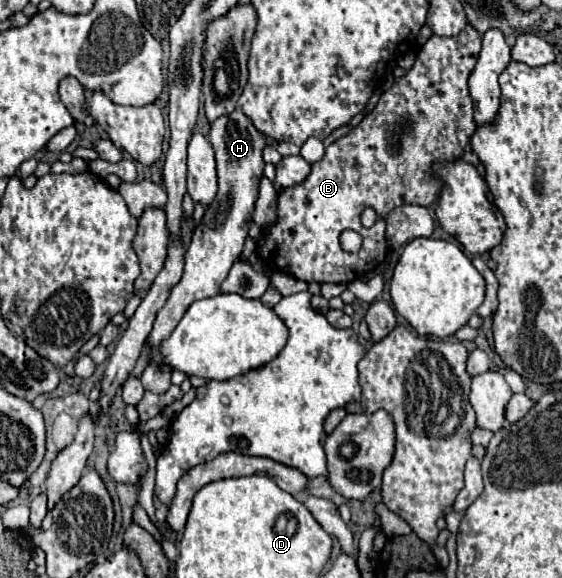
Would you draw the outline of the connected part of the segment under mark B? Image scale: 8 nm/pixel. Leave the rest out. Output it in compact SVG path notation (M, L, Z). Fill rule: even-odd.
M467 25L455 37L439 37L431 35L427 43L417 53L415 65L399 77L389 91L385 91L377 103L377 107L345 137L337 139L325 149L321 161L313 163L311 175L293 187L287 187L279 193L277 207L277 223L263 231L261 241L257 243L259 259L265 263L269 271L283 271L301 281L315 283L351 283L357 277L363 277L377 269L375 263L381 263L387 255L387 239L385 239L385 217L391 209L399 205L421 205L429 207L435 203L441 183L431 175L431 165L441 159L449 161L461 157L465 145L475 133L477 125L473 119L473 101L469 95L467 79L475 69L477 55L481 51L481 33L477 33L471 25ZM371 207L377 213L377 221L371 229L361 225L361 213ZM343 231L355 231L361 235L363 243L357 253L349 253L341 247L339 237Z

